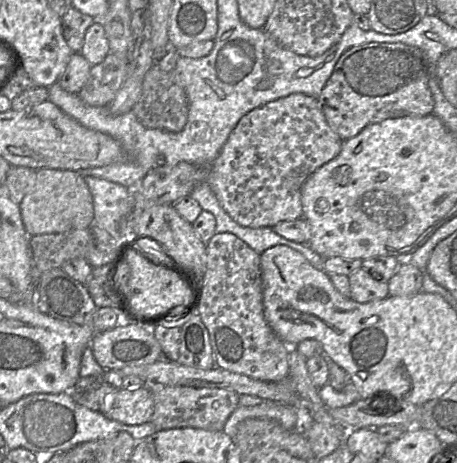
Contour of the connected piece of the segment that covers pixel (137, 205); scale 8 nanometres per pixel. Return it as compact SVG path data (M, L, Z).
M294 93L289 96L270 101L265 105L247 112L238 121L227 141L220 150L218 156L208 165L195 165L188 162L179 162L176 165L162 165L151 169L138 185L133 189L134 216L139 216L144 209L154 205L173 205L178 199L190 195L193 189L200 183L206 182L209 184L215 193L224 210L240 225L250 228L273 227L277 223L286 220L296 220L303 217L303 206L301 199L301 189L305 181L322 165L334 159L341 151L343 140L331 129L322 110L322 106L316 97L308 96L303 93Z

